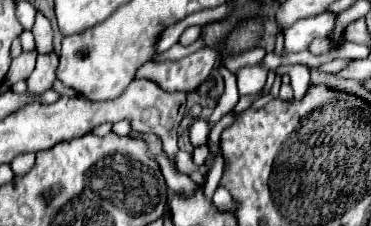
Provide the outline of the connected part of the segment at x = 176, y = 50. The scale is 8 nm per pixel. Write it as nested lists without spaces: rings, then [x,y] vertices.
[[[199,38],[196,40],[193,44],[190,46],[182,46],[179,43],[173,45],[169,50],[165,51],[164,53],[157,53],[154,56],[154,60],[178,60],[181,58],[184,58],[194,52],[196,50],[199,50],[200,48],[203,48],[205,46],[203,40]]]

